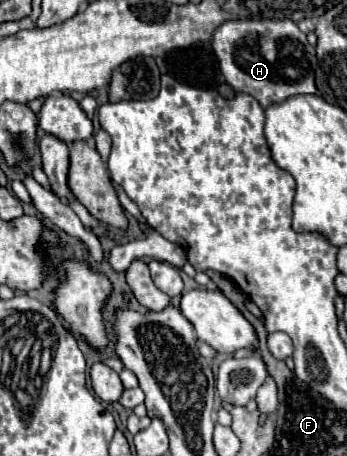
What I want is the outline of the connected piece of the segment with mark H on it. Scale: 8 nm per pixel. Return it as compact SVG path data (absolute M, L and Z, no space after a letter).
M238 19L222 23L212 37L224 79L238 93L252 95L262 107L280 103L300 93L316 93L314 47L290 19Z

